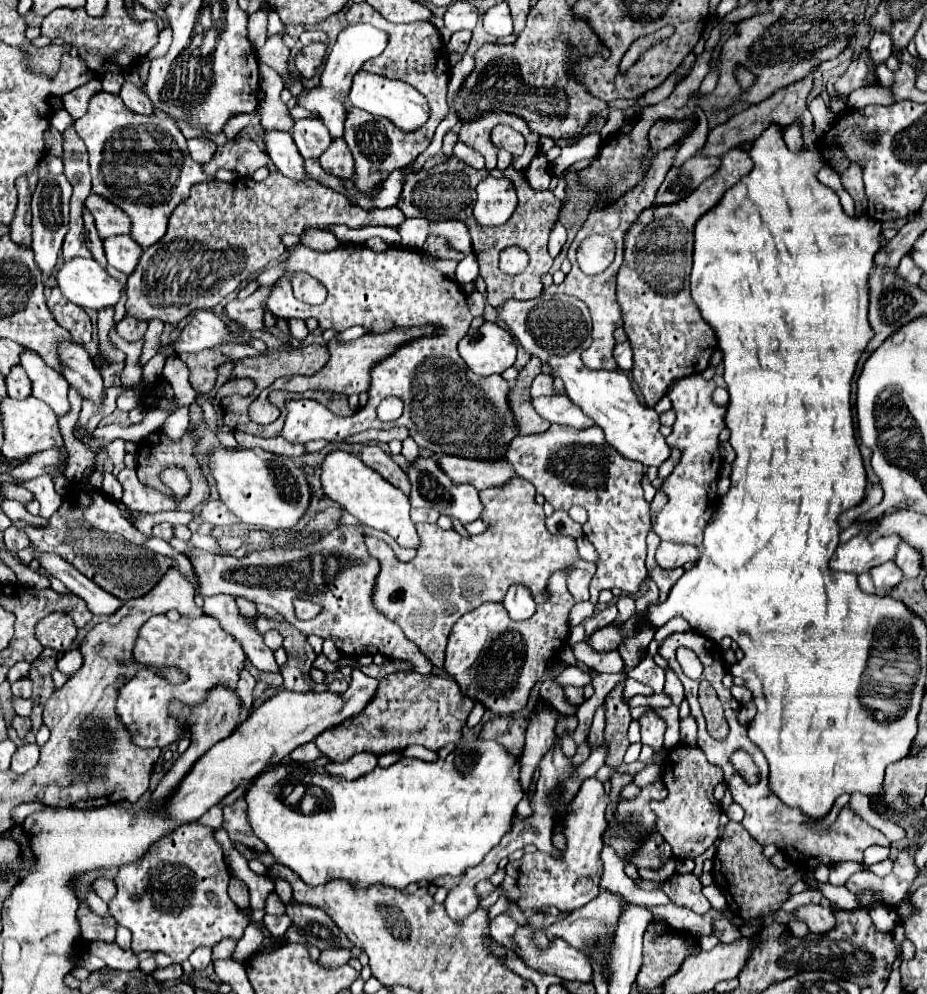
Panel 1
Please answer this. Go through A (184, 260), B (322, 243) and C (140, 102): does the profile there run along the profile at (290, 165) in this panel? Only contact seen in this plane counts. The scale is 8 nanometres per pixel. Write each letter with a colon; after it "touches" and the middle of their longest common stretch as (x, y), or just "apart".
A: touches (290, 177)
B: apart
C: apart

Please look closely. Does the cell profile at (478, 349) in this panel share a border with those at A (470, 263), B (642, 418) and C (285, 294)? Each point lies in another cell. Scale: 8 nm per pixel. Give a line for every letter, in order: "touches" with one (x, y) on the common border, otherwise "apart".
A: apart
B: touches (513, 336)
C: touches (465, 362)

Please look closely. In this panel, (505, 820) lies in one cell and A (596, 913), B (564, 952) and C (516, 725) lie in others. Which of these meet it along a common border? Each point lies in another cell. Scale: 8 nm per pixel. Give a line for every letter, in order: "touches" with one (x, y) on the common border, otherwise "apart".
A: apart
B: apart
C: touches (501, 743)

